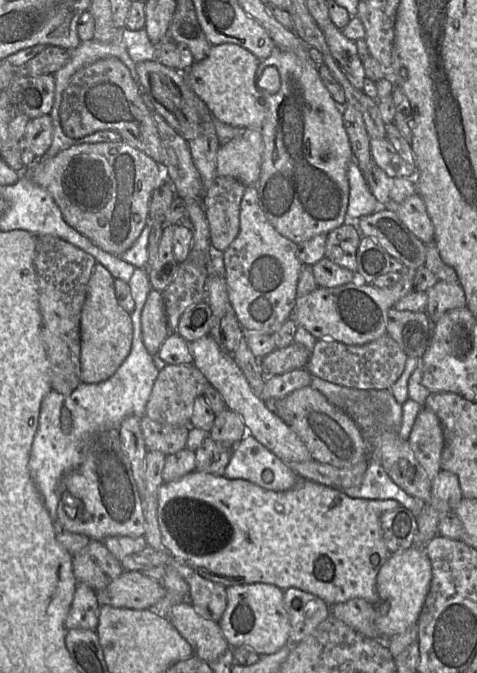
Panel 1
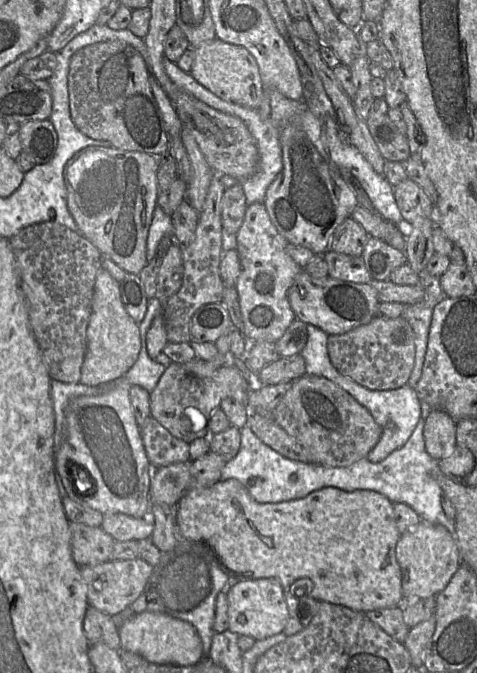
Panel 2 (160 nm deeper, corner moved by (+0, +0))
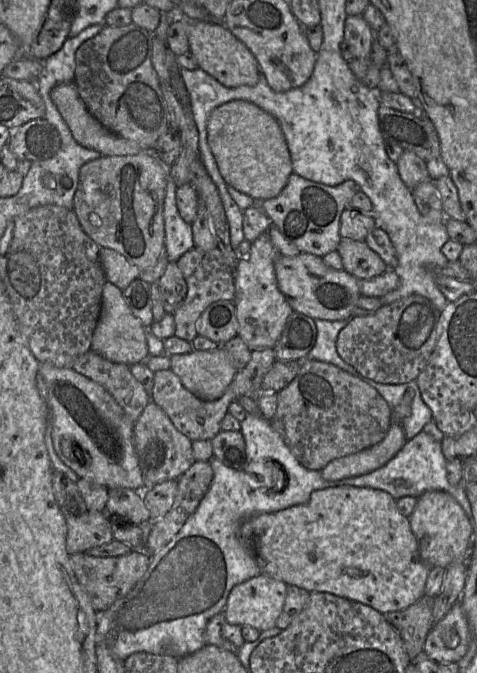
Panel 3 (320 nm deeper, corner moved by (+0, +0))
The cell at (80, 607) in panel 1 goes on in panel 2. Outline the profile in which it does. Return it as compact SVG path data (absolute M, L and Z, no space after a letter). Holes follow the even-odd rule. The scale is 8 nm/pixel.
M89 606L83 620L83 630L90 645L102 643L114 650L121 650L118 628L112 616Z

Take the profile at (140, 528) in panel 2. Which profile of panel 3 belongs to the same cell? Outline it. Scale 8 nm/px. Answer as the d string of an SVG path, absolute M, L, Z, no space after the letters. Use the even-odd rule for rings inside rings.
M129 488L109 489L105 512L110 517L126 519L133 525L140 525L150 520L143 494Z

